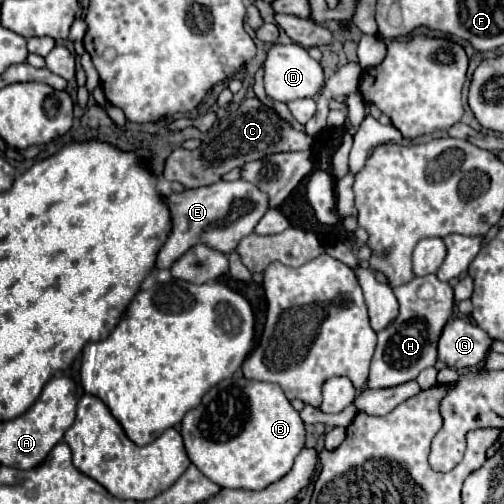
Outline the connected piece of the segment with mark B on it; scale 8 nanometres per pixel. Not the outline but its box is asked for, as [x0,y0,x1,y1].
[182,378,306,490]

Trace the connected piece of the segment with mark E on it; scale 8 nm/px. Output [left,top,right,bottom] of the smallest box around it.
[156,180,268,268]

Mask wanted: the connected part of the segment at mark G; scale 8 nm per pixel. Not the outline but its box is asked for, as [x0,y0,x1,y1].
[438,318,492,368]

